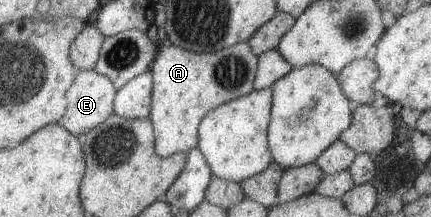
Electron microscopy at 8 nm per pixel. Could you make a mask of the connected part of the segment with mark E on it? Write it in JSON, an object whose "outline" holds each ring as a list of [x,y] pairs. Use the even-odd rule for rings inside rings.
{"outline":[[[93,69],[78,70],[65,93],[66,113],[59,118],[57,123],[67,132],[80,137],[84,132],[103,122],[113,112],[115,93],[115,87],[105,75],[97,74]]]}

